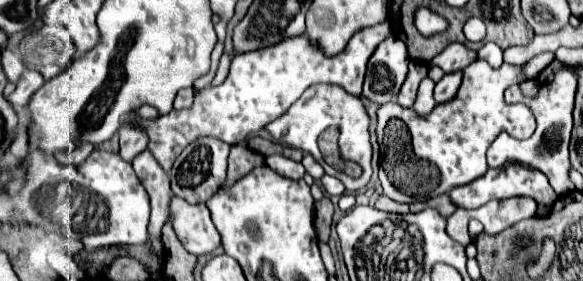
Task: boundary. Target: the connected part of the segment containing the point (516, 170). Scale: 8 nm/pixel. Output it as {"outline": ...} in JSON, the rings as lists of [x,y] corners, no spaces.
{"outline":[[[507,163],[499,169],[489,169],[477,181],[471,181],[469,185],[463,185],[463,187],[449,191],[449,197],[453,197],[453,201],[457,201],[457,207],[465,207],[465,209],[481,207],[489,199],[507,199],[507,197],[515,197],[515,195],[533,197],[539,205],[551,205],[557,199],[557,195],[553,191],[553,187],[549,185],[549,179],[545,177],[545,173],[541,173],[539,169],[527,167],[527,165],[519,165],[519,163]]]}

